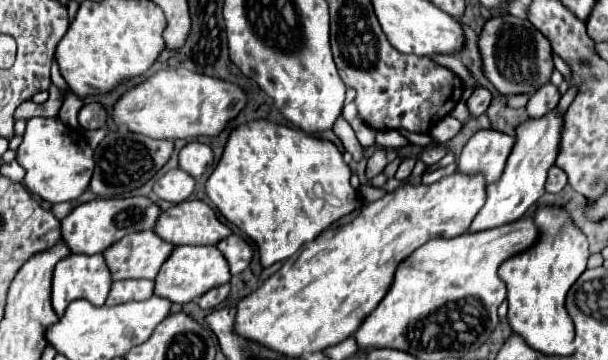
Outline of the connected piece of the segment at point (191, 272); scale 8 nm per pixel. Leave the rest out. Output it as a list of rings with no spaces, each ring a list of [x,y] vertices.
[[[176,246],[156,276],[154,294],[176,304],[198,300],[206,290],[230,282],[230,266],[216,246]]]

